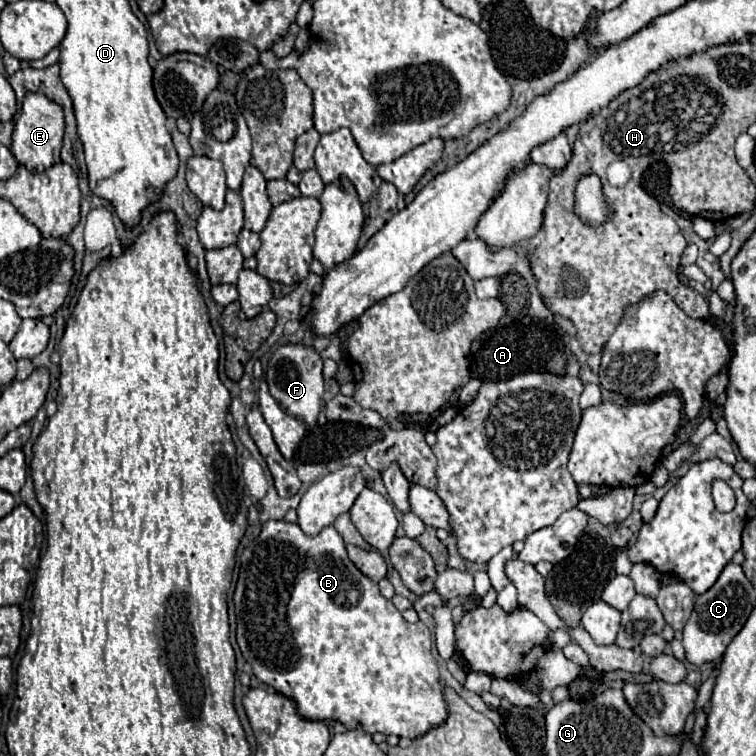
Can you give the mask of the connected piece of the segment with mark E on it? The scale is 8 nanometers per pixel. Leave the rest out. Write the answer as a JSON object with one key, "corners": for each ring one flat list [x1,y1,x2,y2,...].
{"corners":[[29,93,21,105,21,115,15,119,11,151,19,165,25,165,29,171,41,173,59,161,59,149,63,141,63,111,57,103,51,103,45,95]]}

